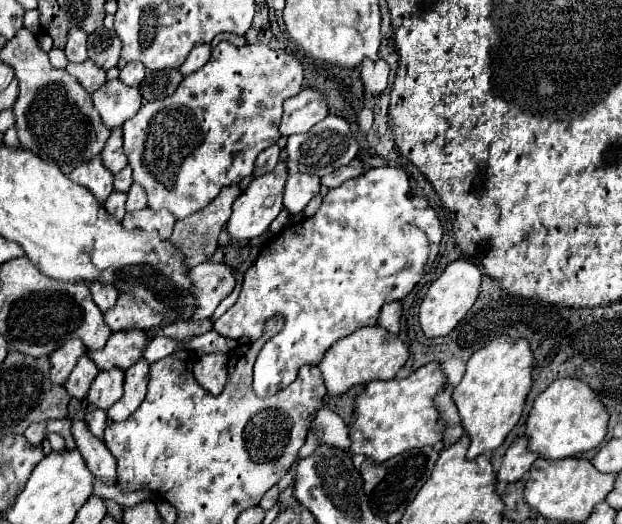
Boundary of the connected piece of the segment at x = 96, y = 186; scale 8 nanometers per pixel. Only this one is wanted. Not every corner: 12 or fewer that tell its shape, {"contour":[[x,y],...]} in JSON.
{"contour":[[100,156],[76,166],[68,178],[100,202],[114,190],[114,174]]}

